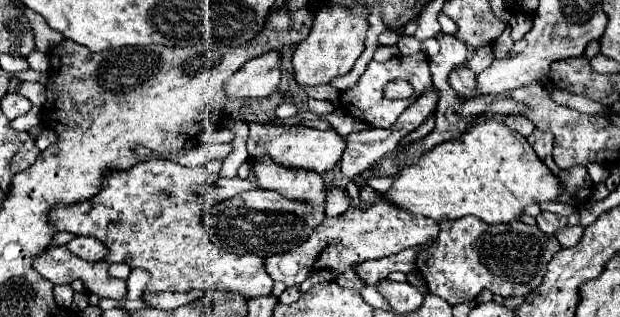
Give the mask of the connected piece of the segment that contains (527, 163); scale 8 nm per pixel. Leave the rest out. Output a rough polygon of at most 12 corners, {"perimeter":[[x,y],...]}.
{"perimeter":[[481,121],[383,197],[435,221],[521,219],[563,183],[527,139]]}

